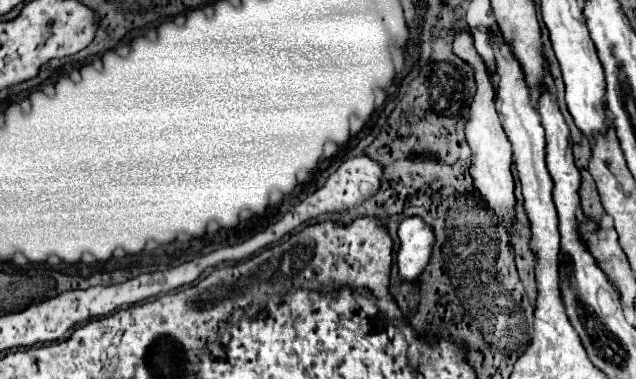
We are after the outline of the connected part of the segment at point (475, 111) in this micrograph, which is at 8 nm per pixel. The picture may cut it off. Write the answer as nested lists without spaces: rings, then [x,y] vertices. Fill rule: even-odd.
[[[459,28],[459,32],[455,32],[453,52],[455,52],[455,56],[459,56],[463,62],[467,62],[473,68],[473,78],[475,78],[475,96],[469,106],[469,122],[465,126],[465,136],[473,150],[473,162],[471,162],[469,172],[475,180],[477,192],[487,200],[487,204],[491,204],[491,210],[495,210],[497,216],[501,216],[507,222],[507,230],[509,230],[511,214],[513,214],[513,206],[515,206],[515,196],[513,196],[515,182],[511,176],[511,144],[507,144],[507,136],[503,136],[501,120],[499,120],[499,114],[495,108],[495,90],[491,84],[491,78],[487,76],[489,72],[473,46],[473,36],[469,30]]]

